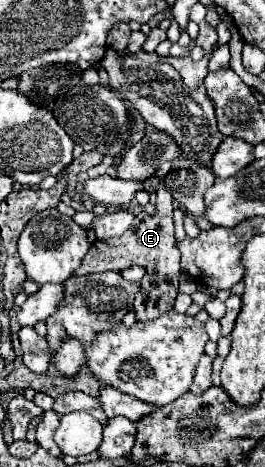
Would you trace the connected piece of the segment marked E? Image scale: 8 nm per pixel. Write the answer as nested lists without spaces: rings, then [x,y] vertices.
[[[160,183],[158,191],[158,205],[156,213],[138,213],[130,225],[130,229],[122,237],[114,237],[110,241],[94,241],[88,255],[84,257],[80,271],[76,275],[88,275],[96,271],[122,271],[124,267],[140,265],[146,269],[144,279],[140,281],[140,291],[134,299],[134,311],[138,321],[154,319],[168,309],[172,309],[174,299],[178,295],[178,281],[180,281],[180,253],[174,239],[174,225],[172,225],[172,195]]]

